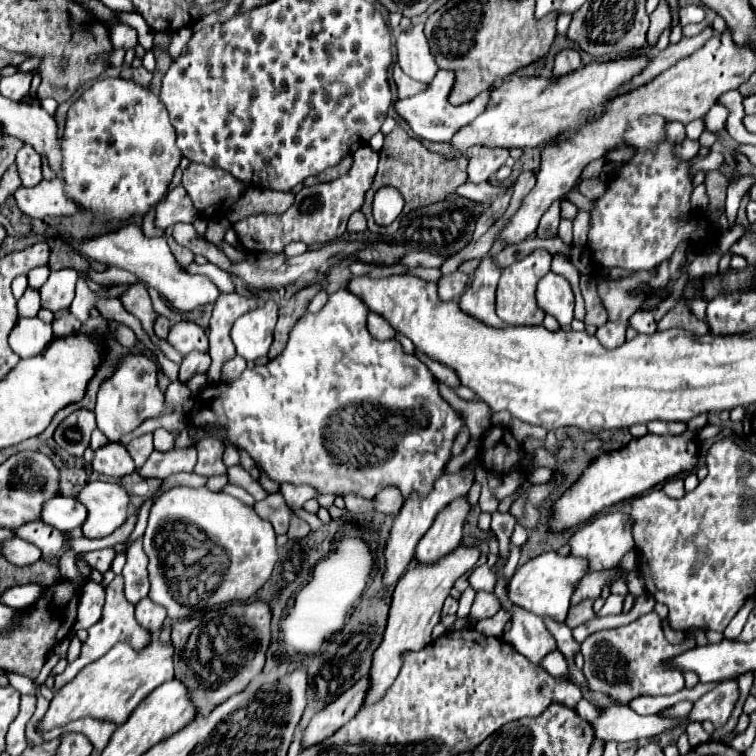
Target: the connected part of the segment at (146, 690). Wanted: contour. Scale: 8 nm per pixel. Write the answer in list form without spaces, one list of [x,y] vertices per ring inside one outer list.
[[[158,636],[140,650],[134,652],[128,644],[116,644],[106,656],[82,668],[68,686],[54,690],[54,698],[50,702],[48,712],[38,722],[38,732],[48,732],[52,728],[62,728],[72,720],[80,718],[96,718],[108,720],[114,724],[124,724],[132,710],[160,684],[172,680],[172,644],[162,644]]]

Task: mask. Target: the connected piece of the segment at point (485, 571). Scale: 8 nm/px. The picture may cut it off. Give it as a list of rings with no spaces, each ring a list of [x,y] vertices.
[[[482,564],[478,566],[472,576],[470,576],[470,586],[478,592],[478,590],[486,590],[486,592],[492,592],[494,590],[494,584],[496,584],[496,578],[494,574],[490,572],[488,564]]]

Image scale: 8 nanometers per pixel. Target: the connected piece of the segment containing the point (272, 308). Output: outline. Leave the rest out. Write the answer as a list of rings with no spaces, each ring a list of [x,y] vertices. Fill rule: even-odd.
[[[268,300],[238,318],[232,326],[232,342],[236,344],[236,352],[248,362],[266,356],[274,340],[276,320],[278,304],[274,300]]]

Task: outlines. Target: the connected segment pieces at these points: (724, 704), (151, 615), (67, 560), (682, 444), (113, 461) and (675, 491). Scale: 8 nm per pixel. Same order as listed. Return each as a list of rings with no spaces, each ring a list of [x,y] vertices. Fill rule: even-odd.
[[[722,682],[694,704],[694,708],[688,714],[688,720],[698,722],[710,720],[714,728],[720,730],[728,722],[738,698],[740,698],[738,682]]]
[[[142,598],[138,604],[136,604],[136,620],[146,628],[150,630],[152,634],[160,632],[162,630],[162,624],[166,620],[166,610],[158,604],[154,604],[150,598]]]
[[[67,550],[61,557],[59,571],[61,578],[64,580],[74,580],[80,577],[79,570],[76,566],[76,555],[72,550]]]
[[[686,430],[680,436],[646,434],[642,438],[632,438],[626,446],[618,450],[602,452],[596,460],[590,462],[590,466],[582,472],[582,476],[554,500],[548,518],[550,530],[554,534],[566,532],[590,520],[594,514],[604,512],[616,502],[640,496],[642,492],[654,488],[656,484],[684,470],[692,470],[694,464],[696,464],[696,432]]]
[[[108,442],[96,448],[94,458],[92,458],[92,468],[112,478],[120,478],[136,470],[132,456],[128,454],[126,446],[122,446],[120,442]]]
[[[672,478],[672,480],[664,482],[662,490],[664,490],[668,496],[672,496],[672,498],[680,498],[682,494],[686,494],[686,490],[684,490],[684,480],[682,480],[682,478]]]

